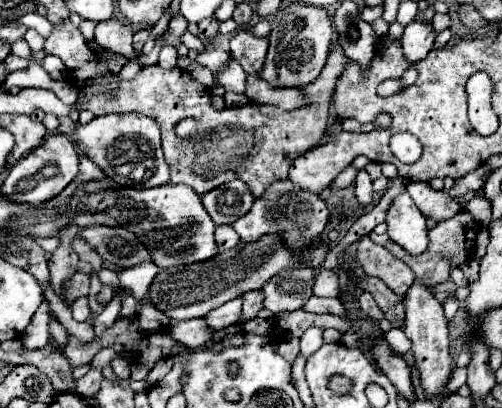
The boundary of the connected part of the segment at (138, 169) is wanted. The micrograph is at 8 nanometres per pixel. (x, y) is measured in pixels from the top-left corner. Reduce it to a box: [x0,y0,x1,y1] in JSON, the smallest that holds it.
[75,113,169,189]

